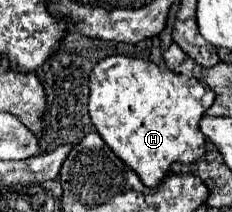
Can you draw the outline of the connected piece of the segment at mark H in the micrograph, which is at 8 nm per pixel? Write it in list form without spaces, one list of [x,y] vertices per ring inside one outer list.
[[[121,54],[107,56],[101,60],[89,76],[89,118],[95,126],[95,130],[101,134],[101,138],[109,144],[109,148],[127,164],[131,166],[141,182],[149,188],[155,188],[165,178],[169,166],[173,162],[197,162],[199,158],[205,158],[205,136],[201,134],[199,122],[205,116],[205,112],[213,106],[215,94],[207,86],[203,86],[195,78],[185,78],[181,74],[175,74],[173,70],[161,68],[153,62],[141,60],[141,58],[129,58]]]

